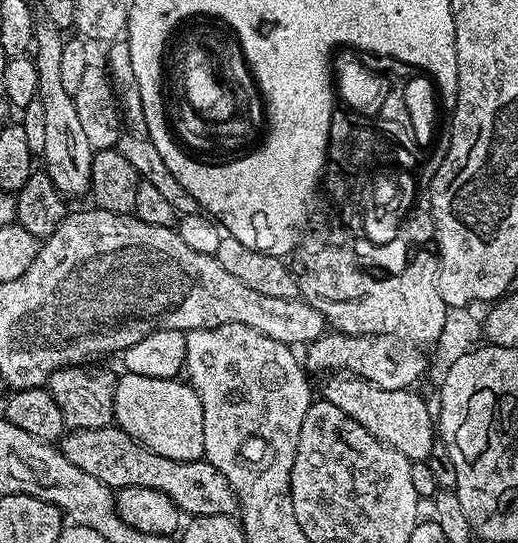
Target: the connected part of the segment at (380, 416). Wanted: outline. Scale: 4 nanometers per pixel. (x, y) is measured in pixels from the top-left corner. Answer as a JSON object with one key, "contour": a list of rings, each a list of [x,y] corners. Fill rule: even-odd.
{"contour":[[[334,373],[322,387],[321,398],[327,403],[336,405],[336,409],[344,409],[348,417],[352,417],[372,437],[376,437],[387,447],[404,453],[411,461],[426,461],[436,440],[436,419],[432,407],[425,403],[414,389],[380,389],[374,384],[364,381],[361,375]]]}

